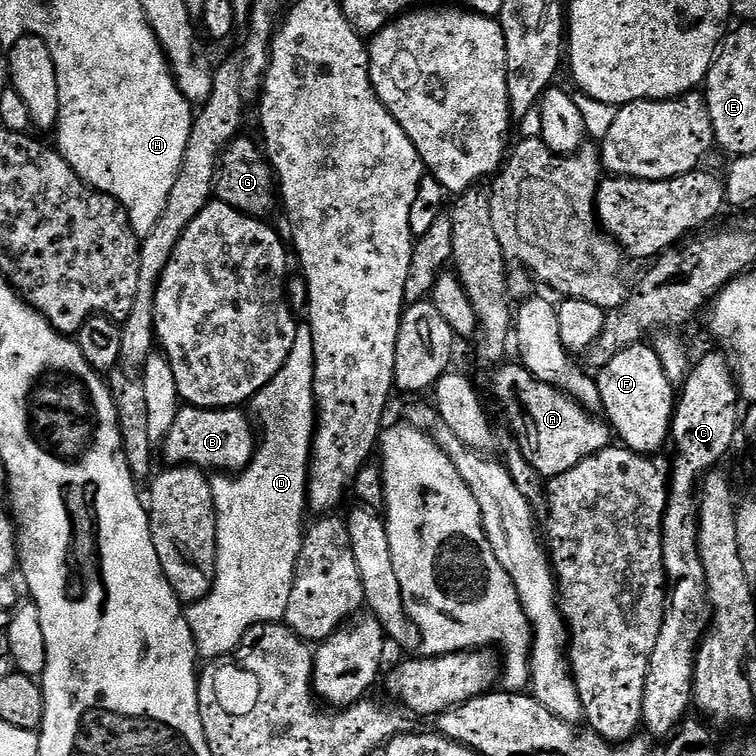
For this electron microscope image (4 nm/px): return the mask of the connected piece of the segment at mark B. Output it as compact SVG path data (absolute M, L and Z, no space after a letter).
M181 407L162 445L167 463L207 470L212 474L243 472L256 454L258 432L254 424L252 429L251 422L242 413L240 408Z

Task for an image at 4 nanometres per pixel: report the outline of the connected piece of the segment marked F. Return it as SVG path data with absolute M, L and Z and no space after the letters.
M641 342L622 350L622 354L614 357L606 367L599 369L600 404L604 407L603 415L610 425L615 439L630 451L643 454L654 454L665 443L669 443L672 434L672 418L676 414L677 389L666 376L662 362L658 362L658 354L651 343Z

